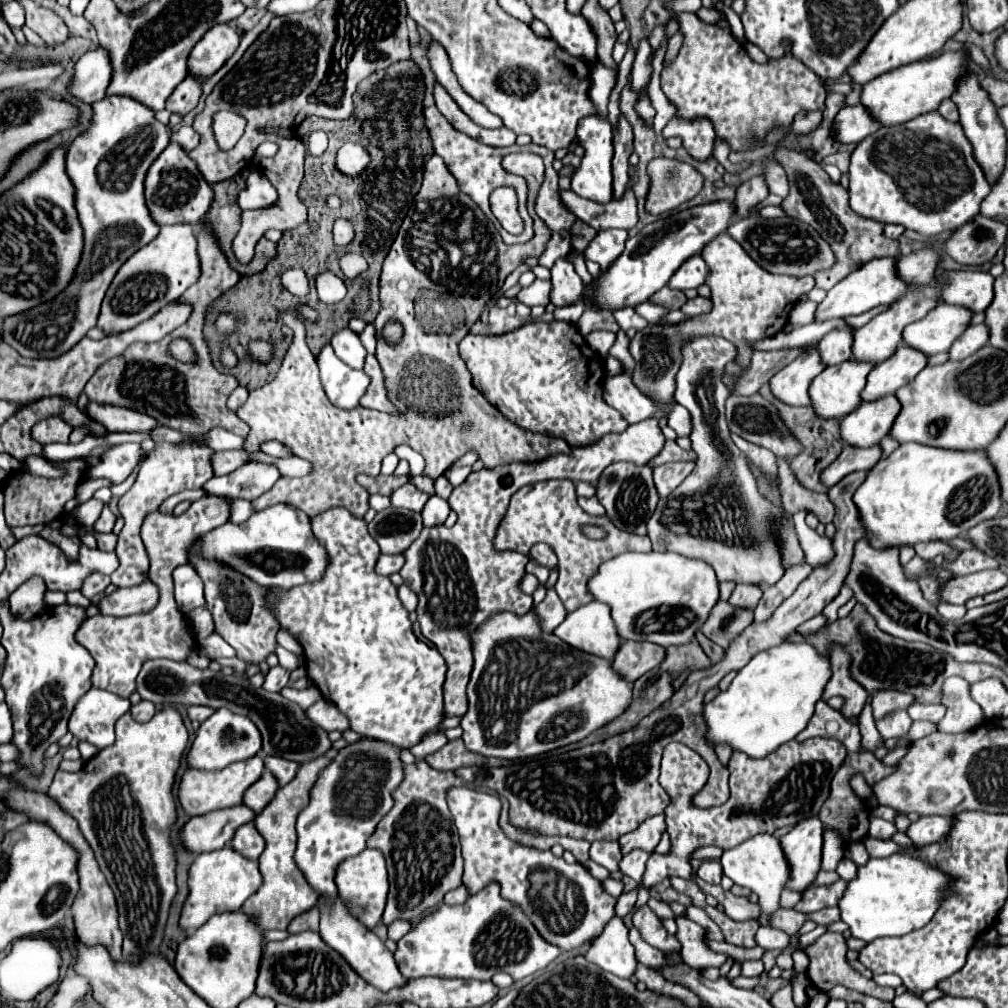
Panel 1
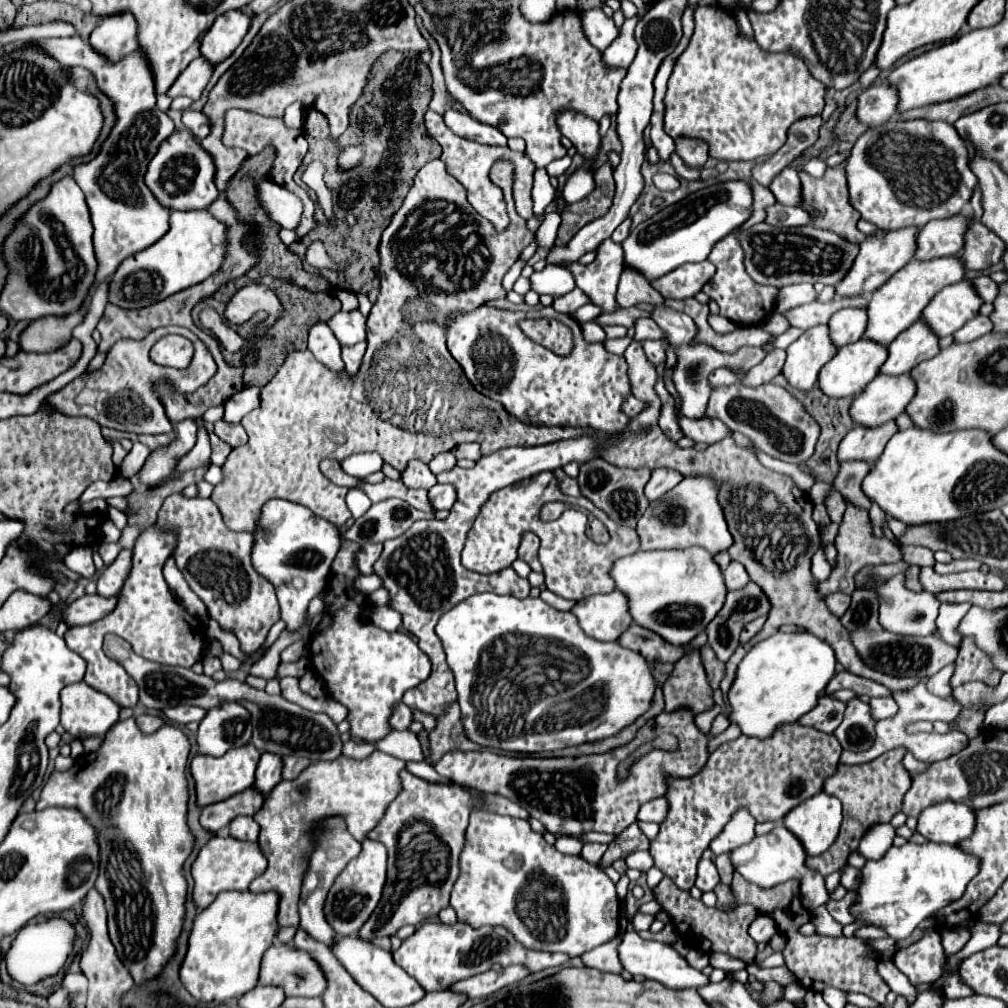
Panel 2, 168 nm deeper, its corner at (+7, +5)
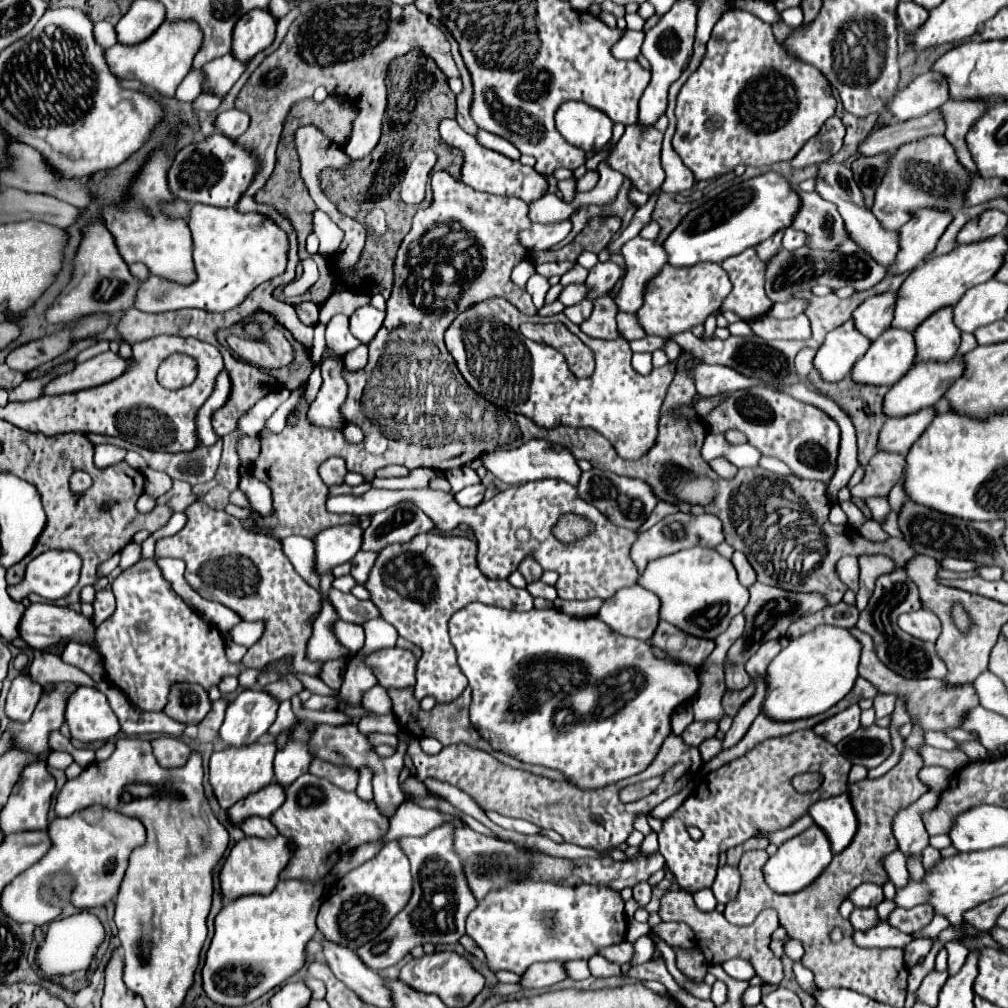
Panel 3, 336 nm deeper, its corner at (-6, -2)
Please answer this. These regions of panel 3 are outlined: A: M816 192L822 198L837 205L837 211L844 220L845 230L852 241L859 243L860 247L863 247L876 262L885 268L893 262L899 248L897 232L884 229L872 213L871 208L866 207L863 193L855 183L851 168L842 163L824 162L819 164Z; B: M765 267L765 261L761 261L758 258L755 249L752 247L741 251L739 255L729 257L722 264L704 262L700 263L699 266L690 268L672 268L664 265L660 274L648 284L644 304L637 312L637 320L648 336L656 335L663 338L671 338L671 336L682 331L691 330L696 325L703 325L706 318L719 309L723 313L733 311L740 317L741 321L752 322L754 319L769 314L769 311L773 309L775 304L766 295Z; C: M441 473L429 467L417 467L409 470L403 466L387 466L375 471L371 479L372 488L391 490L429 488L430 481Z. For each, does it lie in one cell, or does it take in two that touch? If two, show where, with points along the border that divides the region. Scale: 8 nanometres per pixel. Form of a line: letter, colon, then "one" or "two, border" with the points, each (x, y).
A: one
B: two, border (721, 264), (721, 268), (727, 274), (731, 283), (731, 289), (721, 301), (720, 308)
C: two, border (410, 472), (395, 477), (375, 476)

